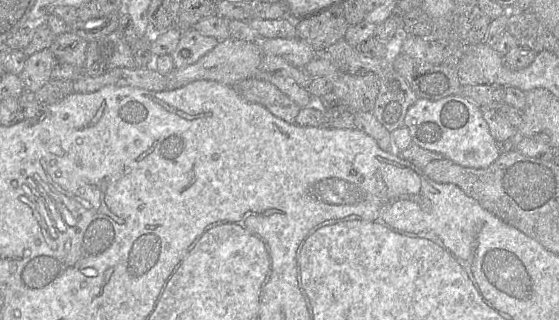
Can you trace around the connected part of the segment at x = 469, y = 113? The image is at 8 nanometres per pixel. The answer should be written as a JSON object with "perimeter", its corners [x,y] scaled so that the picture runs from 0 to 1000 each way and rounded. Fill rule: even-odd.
{"perimeter":[[[807,297],[784,316],[746,309],[728,344],[723,394],[732,406],[739,450],[784,475],[794,497],[826,522],[864,528],[875,522],[896,481],[860,341],[826,297]]]}

